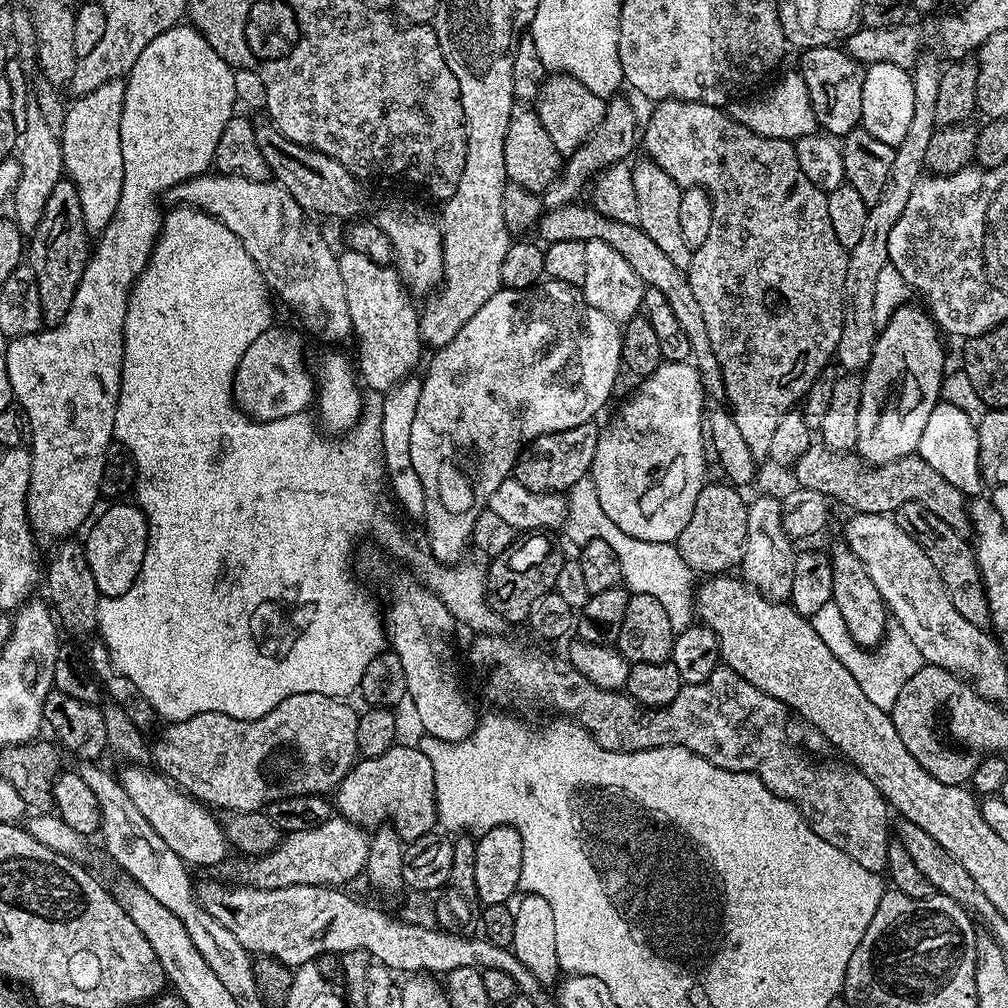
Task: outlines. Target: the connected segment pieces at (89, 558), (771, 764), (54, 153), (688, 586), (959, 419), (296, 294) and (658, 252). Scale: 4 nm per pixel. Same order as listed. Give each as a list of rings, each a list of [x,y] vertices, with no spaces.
[[[135,503],[109,504],[112,505],[100,517],[97,515],[91,521],[87,529],[88,537],[84,540],[82,557],[89,564],[90,574],[93,575],[99,595],[104,598],[115,598],[126,594],[126,590],[130,590],[130,586],[134,586],[134,582],[140,576],[148,545],[148,523],[144,512],[136,507]]]
[[[721,666],[697,684],[684,684],[680,693],[663,708],[649,711],[636,720],[636,732],[632,732],[640,744],[653,744],[656,748],[685,748],[728,772],[753,772],[775,796],[781,796],[802,814],[802,818],[830,846],[842,850],[854,862],[866,870],[880,874],[888,866],[888,812],[890,805],[859,769],[843,759],[819,760],[804,748],[820,744],[822,737],[808,723],[797,718],[789,708],[736,673],[731,666]]]
[[[35,106],[26,110],[28,125],[22,129],[22,139],[18,144],[18,159],[20,162],[20,177],[16,183],[16,190],[10,197],[12,204],[11,215],[21,233],[32,234],[44,221],[44,214],[52,200],[58,182],[65,175],[64,159],[60,149],[59,139],[54,137],[52,131],[46,126],[46,121]]]
[[[590,476],[579,479],[566,493],[566,529],[575,547],[588,541],[600,540],[610,546],[619,560],[620,575],[631,593],[648,594],[665,610],[671,630],[679,634],[693,625],[696,616],[696,592],[694,594],[692,571],[681,560],[673,543],[646,543],[630,537],[606,515],[598,500],[597,488]]]
[[[936,403],[930,419],[926,421],[926,430],[922,430],[918,455],[968,498],[978,495],[986,487],[980,470],[977,421],[958,410],[958,406]]]
[[[227,174],[212,175],[193,176],[187,181],[187,203],[207,216],[215,216],[243,242],[250,258],[260,262],[260,266],[263,266],[268,274],[268,279],[288,301],[300,309],[298,318],[308,323],[310,328],[316,329],[323,336],[340,334],[346,330],[348,324],[348,308],[344,305],[347,292],[346,276],[342,268],[340,272],[340,264],[336,261],[331,246],[324,241],[323,234],[308,221],[308,216],[304,213],[305,205],[303,203],[300,205],[292,197],[293,193],[283,184],[273,182],[271,179],[251,180]]]
[[[573,202],[561,207],[555,207],[543,215],[540,223],[540,231],[542,230],[545,241],[552,243],[554,241],[602,241],[608,246],[614,248],[625,258],[626,262],[633,267],[634,272],[638,274],[641,281],[645,285],[658,286],[662,292],[670,291],[674,288],[673,284],[679,279],[682,273],[670,262],[670,258],[666,257],[661,249],[653,241],[650,236],[639,228],[639,225],[622,223],[614,219],[608,219],[602,215],[595,207],[587,206],[584,208],[581,204]]]

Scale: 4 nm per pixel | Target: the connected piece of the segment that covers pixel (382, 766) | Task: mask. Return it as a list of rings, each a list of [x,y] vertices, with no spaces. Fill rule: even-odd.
[[[397,746],[373,760],[361,759],[335,789],[335,811],[343,819],[368,830],[379,829],[387,822],[404,842],[421,840],[429,835],[435,829],[432,827],[438,824],[434,766],[430,766],[425,749],[410,747]]]

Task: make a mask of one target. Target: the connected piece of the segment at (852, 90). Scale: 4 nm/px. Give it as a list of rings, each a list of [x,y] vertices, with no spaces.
[[[825,46],[810,48],[798,65],[798,71],[804,77],[808,87],[808,96],[812,99],[812,108],[816,111],[819,125],[826,128],[832,135],[844,138],[860,124],[862,114],[862,82],[864,81],[865,65],[853,60],[841,47]]]

